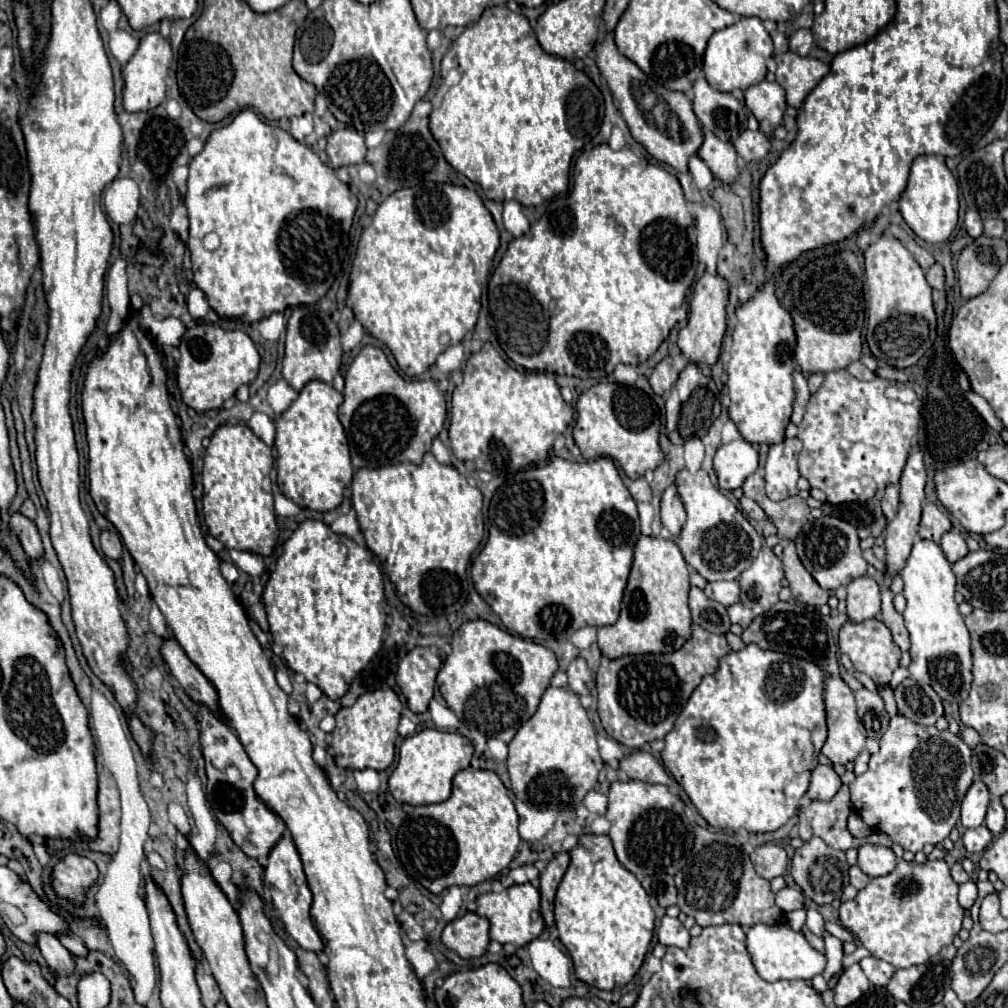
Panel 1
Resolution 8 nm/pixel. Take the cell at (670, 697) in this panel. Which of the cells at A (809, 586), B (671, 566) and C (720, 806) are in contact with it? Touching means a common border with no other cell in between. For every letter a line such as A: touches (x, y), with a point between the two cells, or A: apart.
A: apart
B: touches (654, 653)
C: touches (695, 688)

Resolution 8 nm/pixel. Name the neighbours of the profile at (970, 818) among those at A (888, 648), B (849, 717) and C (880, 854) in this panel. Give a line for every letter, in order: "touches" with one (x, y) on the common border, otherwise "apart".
A: apart
B: apart
C: apart

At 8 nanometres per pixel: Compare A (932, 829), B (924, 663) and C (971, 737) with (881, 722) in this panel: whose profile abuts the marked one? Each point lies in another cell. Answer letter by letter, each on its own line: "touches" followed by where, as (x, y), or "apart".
A: touches (886, 730)
B: apart
C: apart

